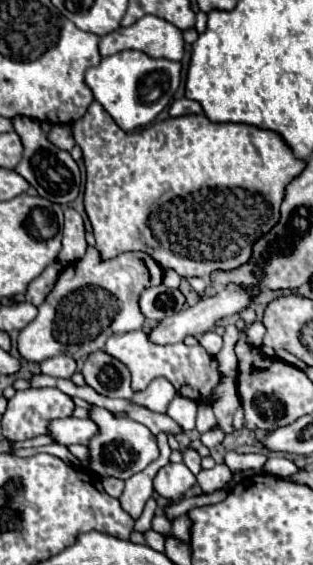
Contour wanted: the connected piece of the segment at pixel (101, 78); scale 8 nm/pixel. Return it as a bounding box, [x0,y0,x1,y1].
[85,51,181,131]

